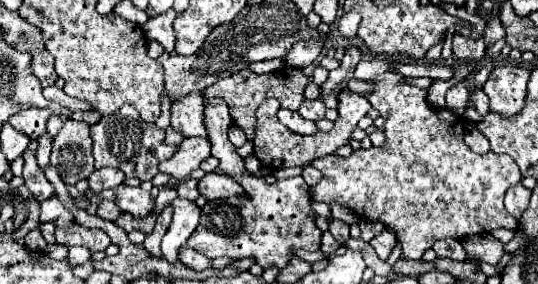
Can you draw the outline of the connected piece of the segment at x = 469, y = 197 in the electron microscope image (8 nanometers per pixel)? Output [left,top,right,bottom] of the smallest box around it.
[309,70,521,260]

